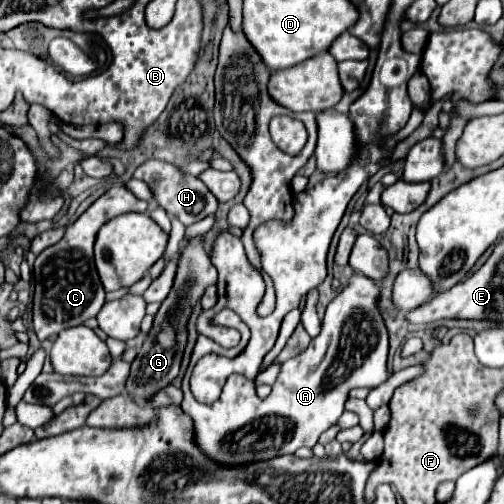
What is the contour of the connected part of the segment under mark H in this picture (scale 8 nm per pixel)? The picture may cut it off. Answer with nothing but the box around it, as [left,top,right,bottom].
[133,160,217,226]

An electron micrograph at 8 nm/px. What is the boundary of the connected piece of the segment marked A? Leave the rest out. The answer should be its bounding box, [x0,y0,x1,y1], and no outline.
[183,274,389,468]

